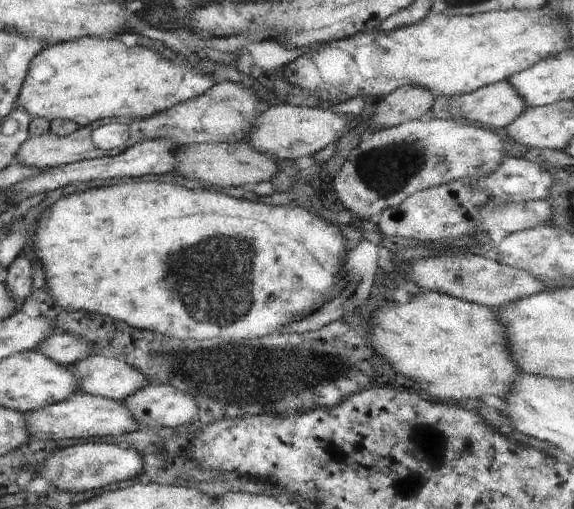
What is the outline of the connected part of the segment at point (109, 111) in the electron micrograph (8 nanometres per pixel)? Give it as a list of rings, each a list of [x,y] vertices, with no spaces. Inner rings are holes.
[[[85,37],[71,42],[60,42],[46,45],[46,47],[44,47],[44,49],[42,49],[34,59],[32,59],[32,62],[29,63],[29,71],[26,74],[25,81],[21,87],[16,107],[22,108],[29,115],[30,119],[40,116],[51,122],[52,120],[62,118],[63,120],[76,122],[80,127],[82,127],[89,126],[92,122],[97,122],[101,119],[146,118],[154,114],[159,114],[163,111],[169,110],[171,107],[174,107],[174,105],[178,105],[178,103],[185,102],[187,99],[201,96],[214,84],[215,83],[212,81],[210,74],[204,75],[200,69],[191,67],[181,58],[171,63],[168,59],[162,57],[162,55],[159,55],[157,52],[154,52],[147,47],[138,45],[127,47],[120,41],[119,37],[109,37],[108,39]]]

